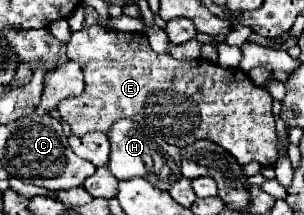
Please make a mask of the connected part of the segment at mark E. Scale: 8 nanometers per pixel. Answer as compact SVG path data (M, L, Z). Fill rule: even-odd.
M84 25L78 33L72 33L72 39L70 39L70 43L68 43L66 55L68 55L70 61L78 61L80 67L82 67L82 73L84 73L84 91L82 91L82 95L78 95L78 97L74 97L74 99L64 99L64 101L60 101L58 107L56 107L58 113L60 113L60 117L70 123L72 133L76 133L76 135L86 135L86 133L90 133L90 131L108 131L108 129L112 127L112 123L116 123L118 119L134 119L134 121L138 121L140 125L154 129L154 131L160 133L170 145L176 145L176 147L192 145L192 143L198 141L198 139L210 139L210 141L218 143L224 151L228 151L240 165L246 165L246 163L250 163L250 161L258 161L260 165L268 167L268 165L274 165L274 163L276 163L276 159L278 159L276 139L278 139L278 137L276 137L274 115L272 115L272 95L270 95L264 87L254 85L254 83L250 81L250 77L248 77L244 71L240 71L238 67L236 67L236 69L224 69L224 67L220 67L220 65L216 65L216 63L210 63L210 61L206 61L206 59L202 59L202 57L192 59L192 61L178 61L178 59L170 57L168 53L154 53L154 51L150 49L150 43L148 43L148 39L146 39L144 33L122 33L122 31L106 29L106 27L102 27L102 25Z

